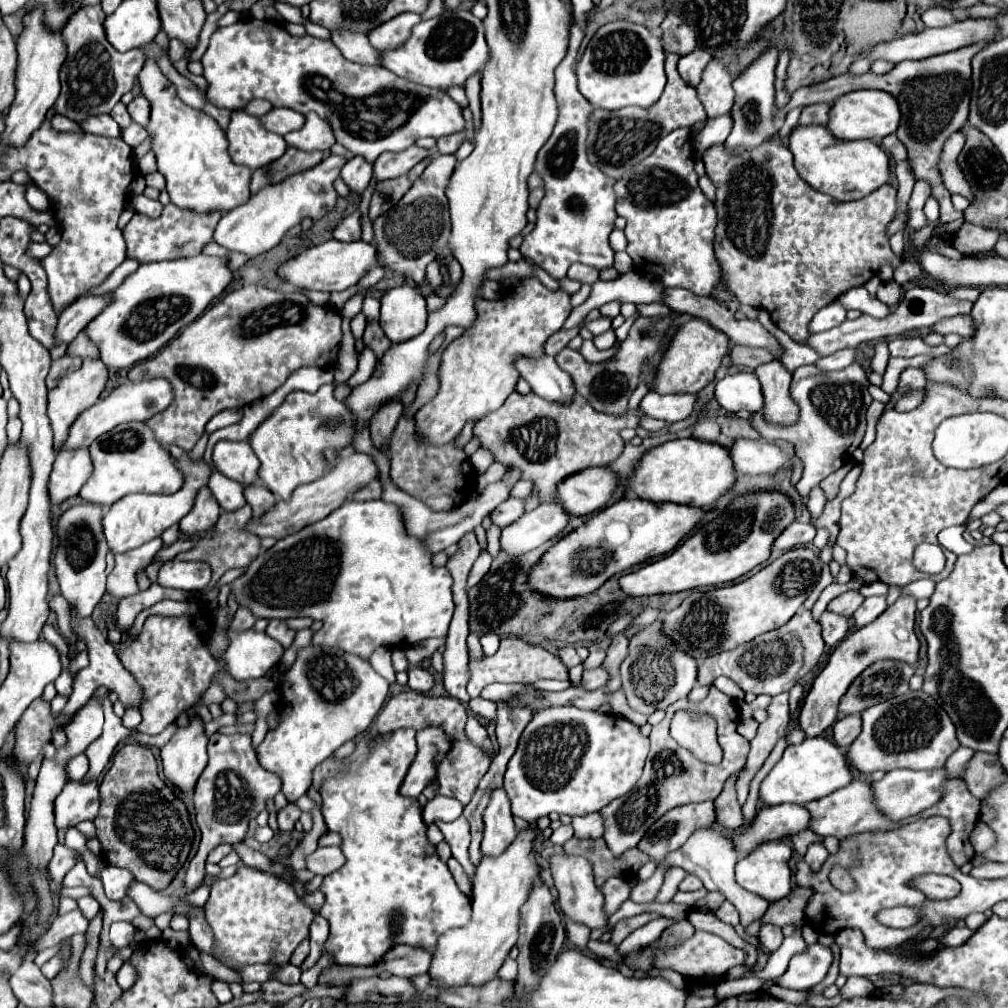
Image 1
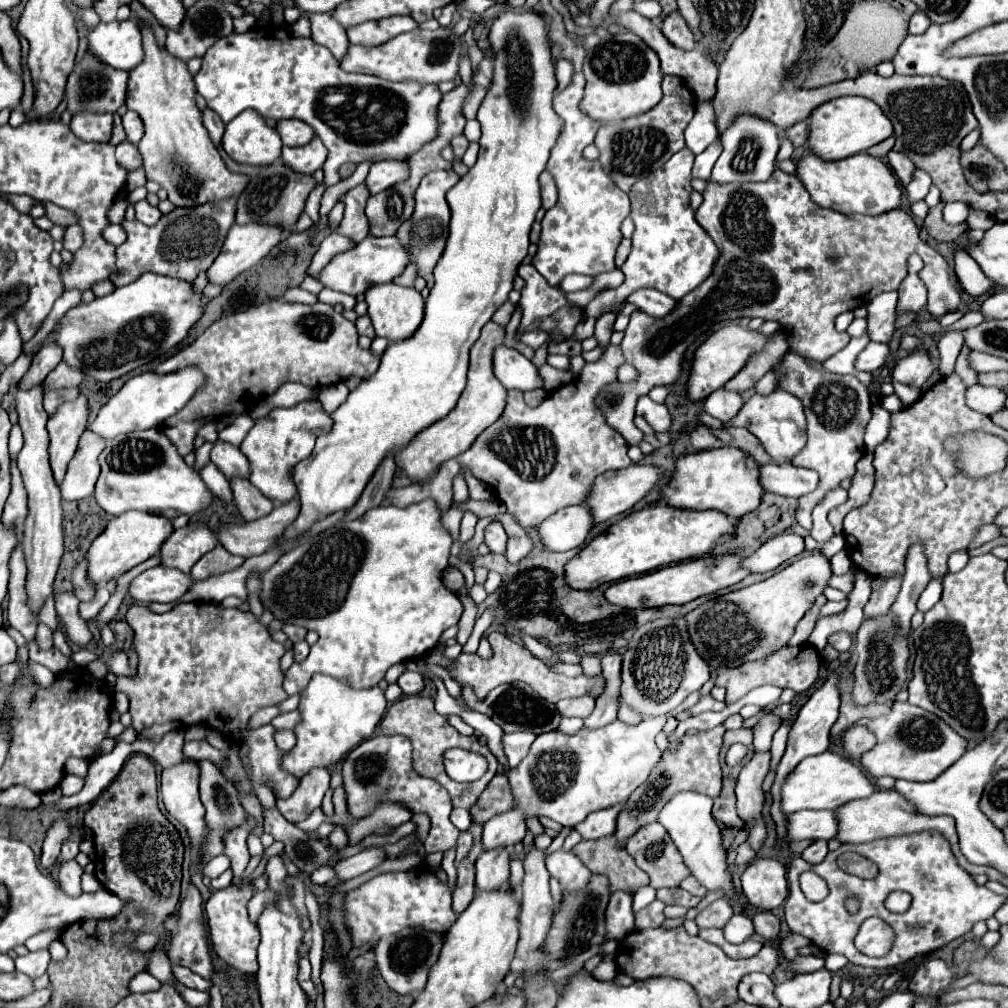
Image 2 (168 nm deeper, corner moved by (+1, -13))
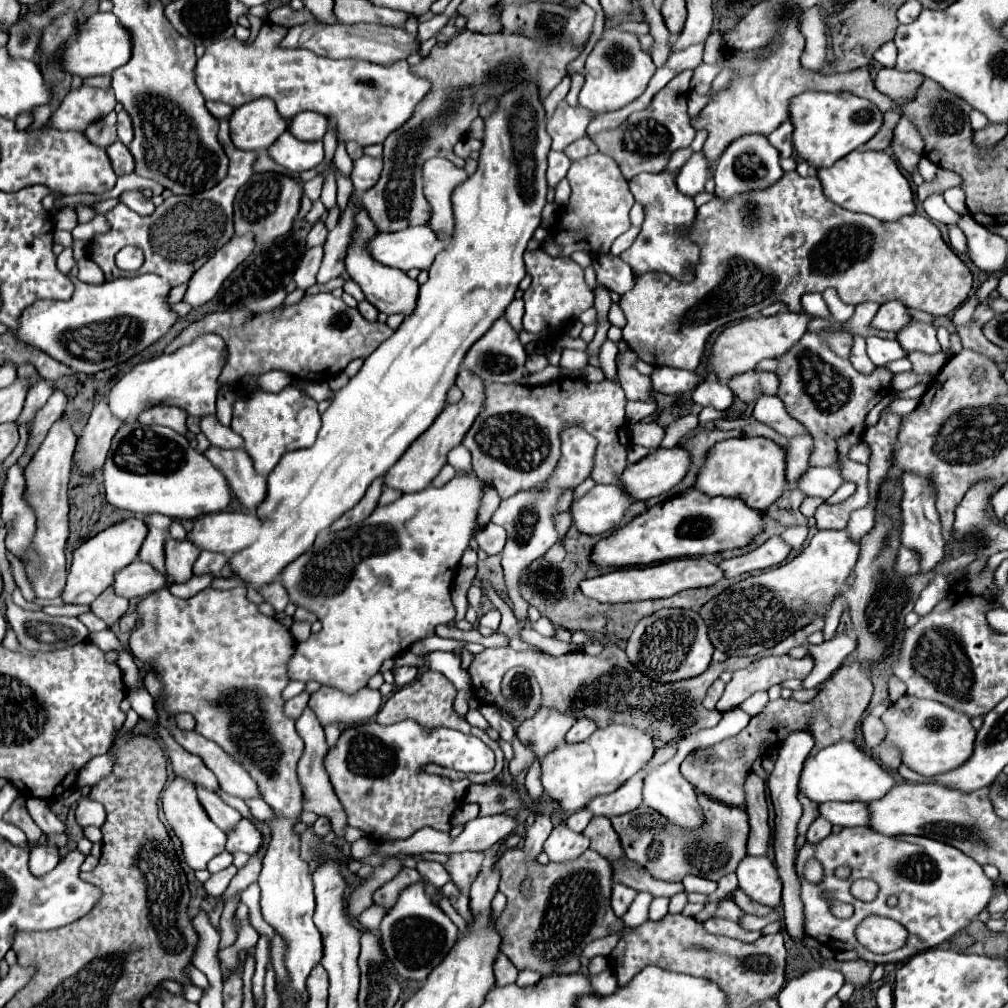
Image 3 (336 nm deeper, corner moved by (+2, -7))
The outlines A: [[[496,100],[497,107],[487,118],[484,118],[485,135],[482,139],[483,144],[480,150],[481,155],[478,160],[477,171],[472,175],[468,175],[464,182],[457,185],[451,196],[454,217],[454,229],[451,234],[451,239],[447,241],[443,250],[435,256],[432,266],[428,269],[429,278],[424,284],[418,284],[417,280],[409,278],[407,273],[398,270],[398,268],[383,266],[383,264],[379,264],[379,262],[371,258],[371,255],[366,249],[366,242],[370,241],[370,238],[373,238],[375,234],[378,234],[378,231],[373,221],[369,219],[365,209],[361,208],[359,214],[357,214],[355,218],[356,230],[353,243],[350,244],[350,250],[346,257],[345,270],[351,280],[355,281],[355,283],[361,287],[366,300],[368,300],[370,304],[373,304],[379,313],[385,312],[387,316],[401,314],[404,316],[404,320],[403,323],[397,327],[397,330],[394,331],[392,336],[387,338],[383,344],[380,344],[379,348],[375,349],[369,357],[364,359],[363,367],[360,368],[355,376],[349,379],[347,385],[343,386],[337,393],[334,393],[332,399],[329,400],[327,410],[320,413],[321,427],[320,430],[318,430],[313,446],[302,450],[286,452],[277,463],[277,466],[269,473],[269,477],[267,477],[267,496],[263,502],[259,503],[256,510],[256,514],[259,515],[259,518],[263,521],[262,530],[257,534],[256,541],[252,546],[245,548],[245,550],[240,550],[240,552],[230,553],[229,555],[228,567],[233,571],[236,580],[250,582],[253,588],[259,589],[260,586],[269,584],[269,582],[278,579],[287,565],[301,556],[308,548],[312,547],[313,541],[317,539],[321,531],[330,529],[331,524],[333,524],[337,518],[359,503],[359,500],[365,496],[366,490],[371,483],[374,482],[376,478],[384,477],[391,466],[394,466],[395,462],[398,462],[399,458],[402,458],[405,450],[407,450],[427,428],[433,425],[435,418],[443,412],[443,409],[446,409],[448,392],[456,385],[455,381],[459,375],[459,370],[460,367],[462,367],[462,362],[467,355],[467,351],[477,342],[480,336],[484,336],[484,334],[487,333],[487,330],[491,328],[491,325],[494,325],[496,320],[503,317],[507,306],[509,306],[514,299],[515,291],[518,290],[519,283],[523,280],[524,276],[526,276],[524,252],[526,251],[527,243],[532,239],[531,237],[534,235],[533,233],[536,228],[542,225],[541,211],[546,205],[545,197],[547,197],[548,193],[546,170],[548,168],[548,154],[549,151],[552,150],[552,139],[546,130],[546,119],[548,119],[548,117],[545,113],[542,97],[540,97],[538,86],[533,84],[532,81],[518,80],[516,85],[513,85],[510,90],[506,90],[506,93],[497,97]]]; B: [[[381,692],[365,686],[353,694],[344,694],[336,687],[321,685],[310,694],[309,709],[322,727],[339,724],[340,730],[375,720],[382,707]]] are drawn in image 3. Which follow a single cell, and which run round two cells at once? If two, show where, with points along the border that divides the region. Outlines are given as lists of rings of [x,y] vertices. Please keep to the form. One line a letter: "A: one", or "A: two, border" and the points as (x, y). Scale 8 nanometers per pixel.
A: two, border (420, 285), (416, 305), (413, 311), (404, 318)
B: one

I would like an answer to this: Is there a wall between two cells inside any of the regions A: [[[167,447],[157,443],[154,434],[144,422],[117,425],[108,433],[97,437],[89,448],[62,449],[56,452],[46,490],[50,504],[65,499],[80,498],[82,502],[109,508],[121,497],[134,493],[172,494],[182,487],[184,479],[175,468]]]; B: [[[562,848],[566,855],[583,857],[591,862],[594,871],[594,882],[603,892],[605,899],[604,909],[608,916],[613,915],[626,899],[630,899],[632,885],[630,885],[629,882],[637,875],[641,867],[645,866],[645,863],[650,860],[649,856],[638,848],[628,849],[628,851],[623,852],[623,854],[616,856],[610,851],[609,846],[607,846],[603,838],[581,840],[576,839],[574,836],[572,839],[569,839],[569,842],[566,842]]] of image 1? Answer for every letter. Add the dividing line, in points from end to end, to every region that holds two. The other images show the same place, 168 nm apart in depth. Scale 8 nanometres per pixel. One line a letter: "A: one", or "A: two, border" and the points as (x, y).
A: two, border (88, 448), (91, 471), (80, 487), (77, 496)
B: two, border (628, 882), (623, 877), (611, 876), (601, 887)

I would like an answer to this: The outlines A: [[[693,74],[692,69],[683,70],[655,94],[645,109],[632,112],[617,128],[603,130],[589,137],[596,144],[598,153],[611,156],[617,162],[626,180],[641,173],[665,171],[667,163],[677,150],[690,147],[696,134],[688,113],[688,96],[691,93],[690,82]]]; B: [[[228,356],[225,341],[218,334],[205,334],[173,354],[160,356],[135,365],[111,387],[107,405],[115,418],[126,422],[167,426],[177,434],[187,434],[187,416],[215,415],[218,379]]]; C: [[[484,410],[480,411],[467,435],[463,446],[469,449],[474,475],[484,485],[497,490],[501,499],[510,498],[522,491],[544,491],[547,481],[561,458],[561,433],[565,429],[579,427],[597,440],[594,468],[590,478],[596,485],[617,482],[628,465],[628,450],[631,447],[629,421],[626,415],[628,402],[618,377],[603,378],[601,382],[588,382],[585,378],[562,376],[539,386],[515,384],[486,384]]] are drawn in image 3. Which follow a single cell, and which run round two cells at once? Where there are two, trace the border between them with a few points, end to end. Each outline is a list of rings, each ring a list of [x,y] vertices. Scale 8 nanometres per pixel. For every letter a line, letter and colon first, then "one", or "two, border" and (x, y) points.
A: one
B: two, border (188, 414), (178, 406), (148, 406), (138, 416), (138, 420)
C: one

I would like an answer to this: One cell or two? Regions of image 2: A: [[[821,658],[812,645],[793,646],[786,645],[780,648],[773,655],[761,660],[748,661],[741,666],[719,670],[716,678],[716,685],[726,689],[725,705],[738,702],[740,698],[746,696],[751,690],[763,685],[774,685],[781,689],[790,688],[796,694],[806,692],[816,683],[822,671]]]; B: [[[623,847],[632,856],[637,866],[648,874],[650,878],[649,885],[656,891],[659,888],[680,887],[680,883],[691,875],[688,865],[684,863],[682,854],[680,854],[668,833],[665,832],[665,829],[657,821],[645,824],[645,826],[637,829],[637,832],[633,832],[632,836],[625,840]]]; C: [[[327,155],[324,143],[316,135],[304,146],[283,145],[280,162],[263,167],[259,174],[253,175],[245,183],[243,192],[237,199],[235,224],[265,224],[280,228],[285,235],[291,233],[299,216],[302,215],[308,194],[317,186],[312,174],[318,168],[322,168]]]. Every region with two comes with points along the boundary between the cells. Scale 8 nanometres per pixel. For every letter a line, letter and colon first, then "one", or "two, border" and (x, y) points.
A: one
B: one
C: two, border (279, 162), (294, 172), (311, 175)

